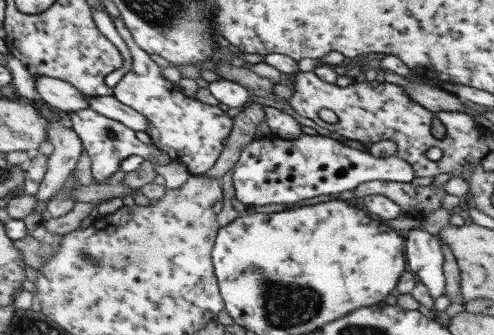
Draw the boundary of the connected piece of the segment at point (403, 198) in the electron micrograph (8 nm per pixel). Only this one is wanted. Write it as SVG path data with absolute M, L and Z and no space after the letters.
M372 180L354 188L358 198L381 195L401 206L403 213L427 216L434 210L442 208L443 199L448 193L444 186L414 186L412 182L387 182Z

